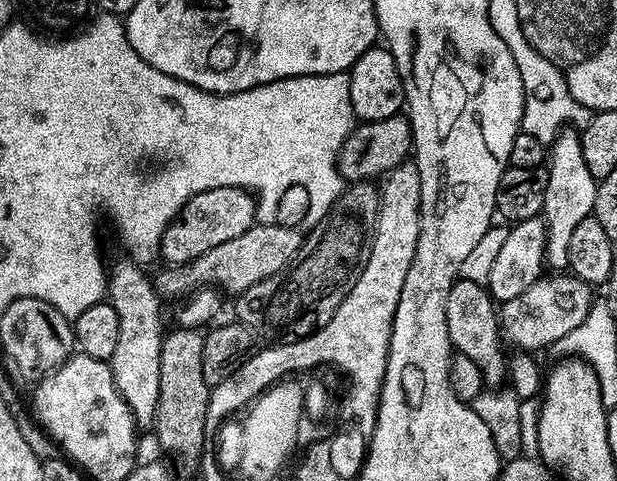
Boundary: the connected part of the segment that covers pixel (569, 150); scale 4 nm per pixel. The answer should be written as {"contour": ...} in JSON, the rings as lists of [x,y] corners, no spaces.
{"contour":[[[566,127],[558,133],[557,138],[547,153],[547,195],[543,195],[541,217],[547,231],[545,264],[550,270],[565,271],[569,269],[569,252],[571,251],[571,234],[583,219],[591,216],[595,207],[595,195],[598,182],[587,171],[587,162],[583,159],[581,135],[576,128]]]}

